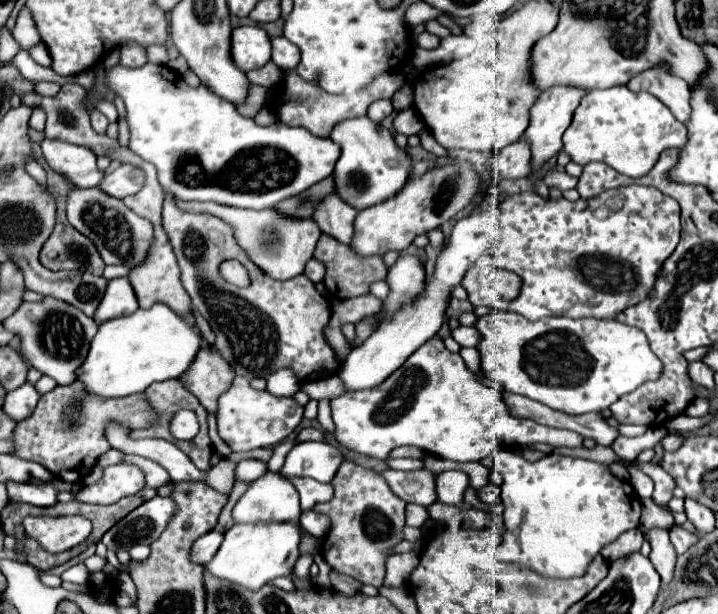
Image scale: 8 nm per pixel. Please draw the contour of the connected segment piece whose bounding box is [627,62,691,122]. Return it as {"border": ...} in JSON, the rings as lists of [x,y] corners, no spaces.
{"border":[[[657,64],[653,68],[647,68],[643,72],[639,72],[637,76],[633,76],[627,82],[627,88],[631,88],[633,92],[649,92],[653,96],[657,96],[671,112],[677,120],[685,122],[691,108],[689,108],[689,86],[685,84],[683,78],[673,76],[669,70],[669,66]]]}

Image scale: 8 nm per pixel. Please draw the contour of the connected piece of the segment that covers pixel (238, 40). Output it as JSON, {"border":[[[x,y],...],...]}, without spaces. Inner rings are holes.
{"border":[[[239,26],[231,34],[231,60],[241,72],[261,68],[271,58],[269,36],[259,26]]]}

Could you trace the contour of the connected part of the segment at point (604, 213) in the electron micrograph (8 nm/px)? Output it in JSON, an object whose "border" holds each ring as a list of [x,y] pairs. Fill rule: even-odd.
{"border":[[[623,186],[617,190],[605,190],[593,198],[579,198],[569,202],[565,198],[543,198],[541,194],[519,192],[505,196],[499,202],[497,230],[499,238],[493,244],[491,254],[481,256],[467,270],[467,294],[473,306],[485,306],[483,276],[487,266],[505,268],[521,276],[521,296],[513,302],[501,302],[501,306],[489,306],[499,310],[513,310],[527,320],[539,320],[547,316],[565,318],[595,318],[595,320],[615,320],[627,308],[643,302],[655,286],[657,272],[679,242],[679,204],[649,186]]]}

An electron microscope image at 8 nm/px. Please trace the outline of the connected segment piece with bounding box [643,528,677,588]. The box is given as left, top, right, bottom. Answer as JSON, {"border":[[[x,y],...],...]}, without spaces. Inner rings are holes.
{"border":[[[651,528],[651,530],[645,530],[643,534],[651,544],[649,560],[653,562],[655,570],[659,572],[659,576],[663,580],[663,588],[665,588],[669,584],[669,580],[671,580],[673,564],[675,564],[675,558],[677,558],[677,552],[675,552],[675,548],[671,544],[671,538],[669,538],[669,530]]]}

